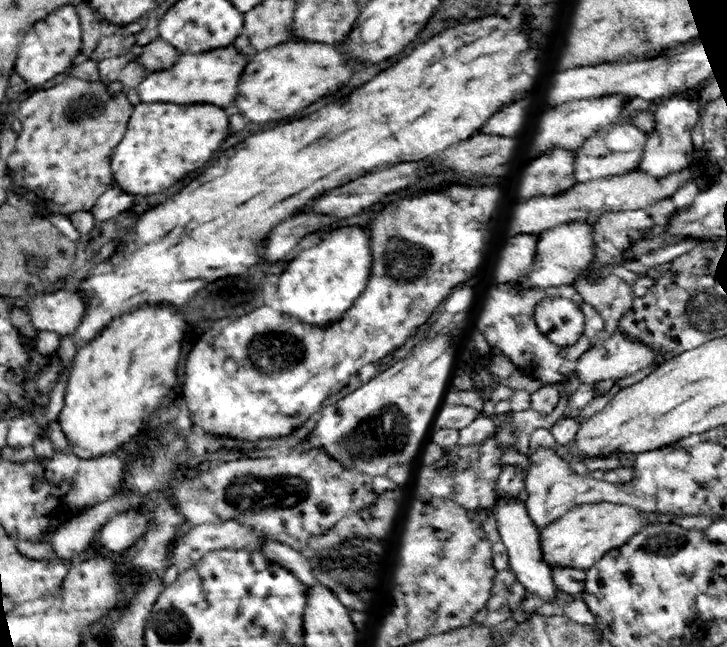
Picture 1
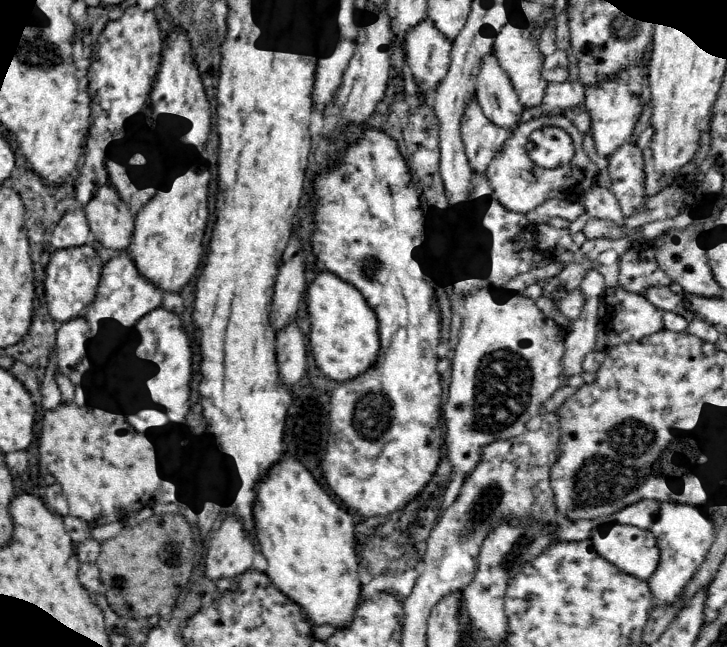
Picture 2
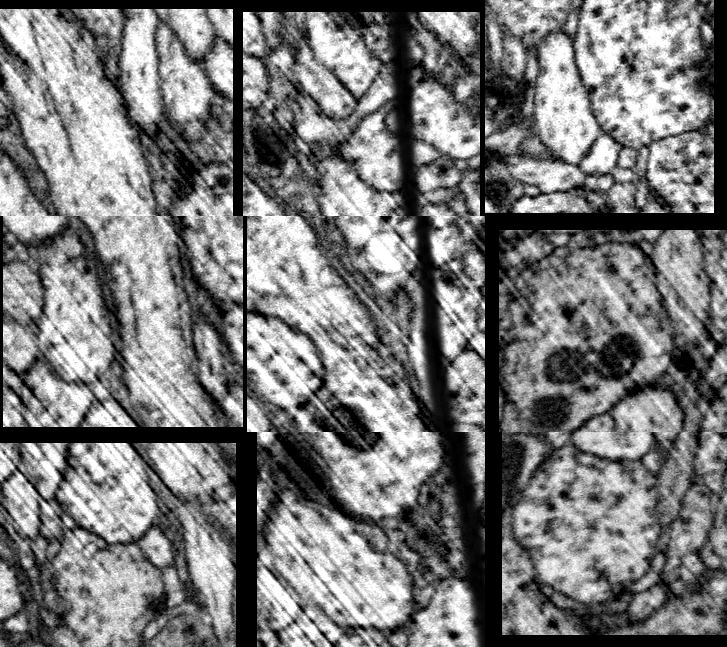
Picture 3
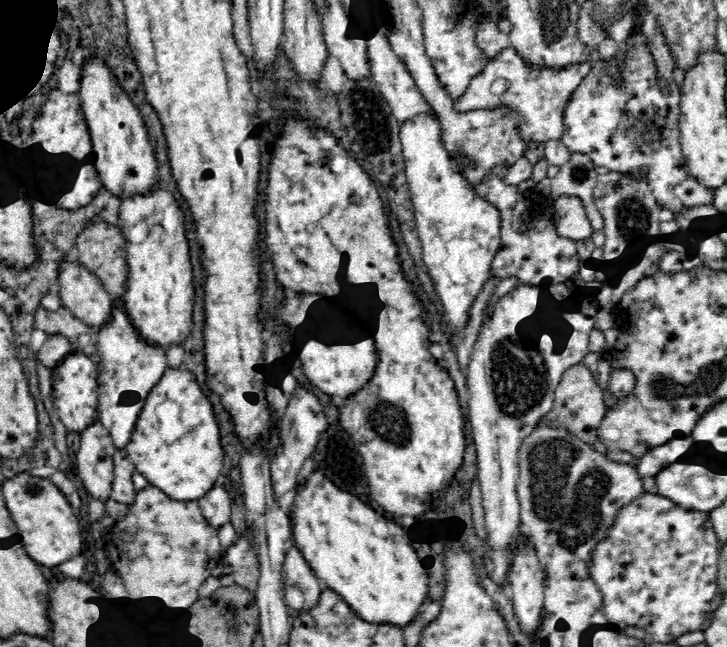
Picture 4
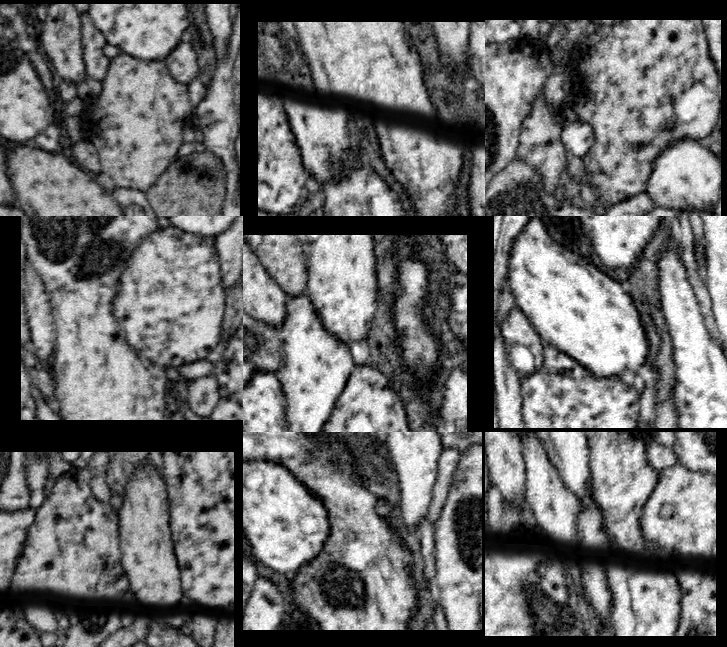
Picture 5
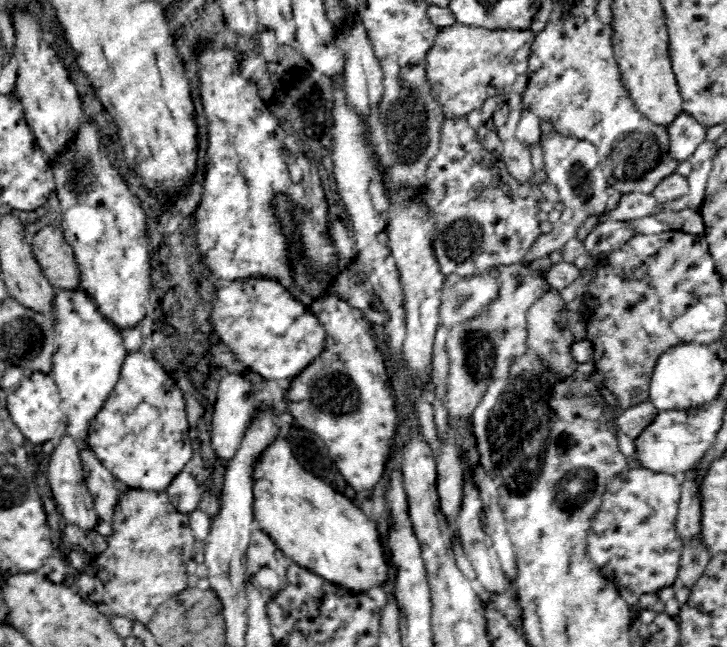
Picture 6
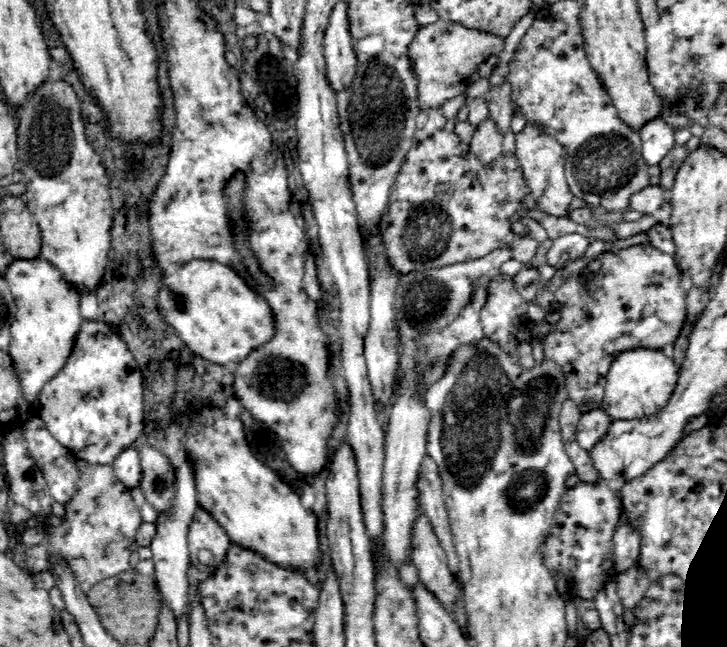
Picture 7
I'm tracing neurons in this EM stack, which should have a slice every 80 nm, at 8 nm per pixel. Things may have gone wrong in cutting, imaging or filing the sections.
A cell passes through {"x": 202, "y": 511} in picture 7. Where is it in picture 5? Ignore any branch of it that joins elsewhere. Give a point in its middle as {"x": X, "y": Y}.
{"x": 517, "y": 331}

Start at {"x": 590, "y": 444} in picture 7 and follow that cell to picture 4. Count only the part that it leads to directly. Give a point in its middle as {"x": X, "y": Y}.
{"x": 664, "y": 457}

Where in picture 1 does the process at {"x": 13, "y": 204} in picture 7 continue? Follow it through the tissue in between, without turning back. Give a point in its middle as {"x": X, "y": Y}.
{"x": 326, "y": 13}

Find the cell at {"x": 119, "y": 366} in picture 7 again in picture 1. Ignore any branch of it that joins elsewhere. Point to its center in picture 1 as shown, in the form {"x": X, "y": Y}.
{"x": 164, "y": 143}

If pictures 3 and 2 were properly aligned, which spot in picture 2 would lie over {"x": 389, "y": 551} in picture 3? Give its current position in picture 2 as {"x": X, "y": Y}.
{"x": 350, "y": 540}

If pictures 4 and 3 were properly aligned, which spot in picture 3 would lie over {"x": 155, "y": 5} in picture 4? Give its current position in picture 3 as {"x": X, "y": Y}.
{"x": 22, "y": 50}

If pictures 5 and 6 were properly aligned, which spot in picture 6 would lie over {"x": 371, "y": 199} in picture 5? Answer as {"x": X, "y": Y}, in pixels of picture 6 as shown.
{"x": 109, "y": 206}

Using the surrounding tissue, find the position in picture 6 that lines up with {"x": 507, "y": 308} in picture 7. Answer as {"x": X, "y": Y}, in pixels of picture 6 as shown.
{"x": 549, "y": 304}

